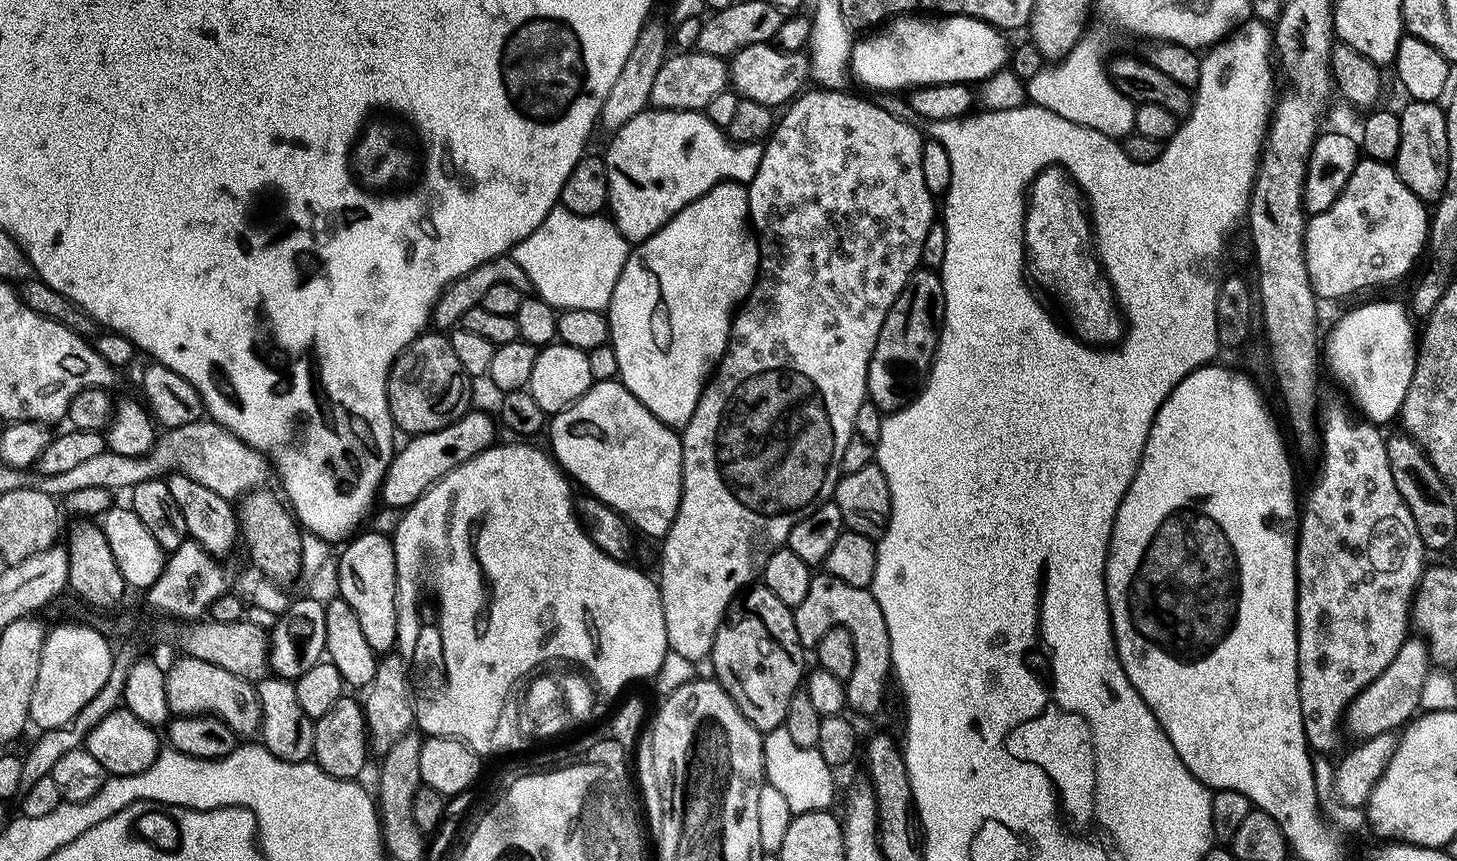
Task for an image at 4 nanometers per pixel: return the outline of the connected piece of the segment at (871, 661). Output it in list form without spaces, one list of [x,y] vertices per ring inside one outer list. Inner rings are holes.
[[[817,571],[810,582],[806,599],[798,602],[792,613],[798,638],[802,642],[815,642],[832,628],[844,628],[854,642],[854,674],[846,682],[846,704],[860,716],[872,716],[884,704],[884,691],[890,684],[892,655],[890,634],[884,630],[882,606],[867,588],[849,586],[842,578],[834,578],[829,572]]]

